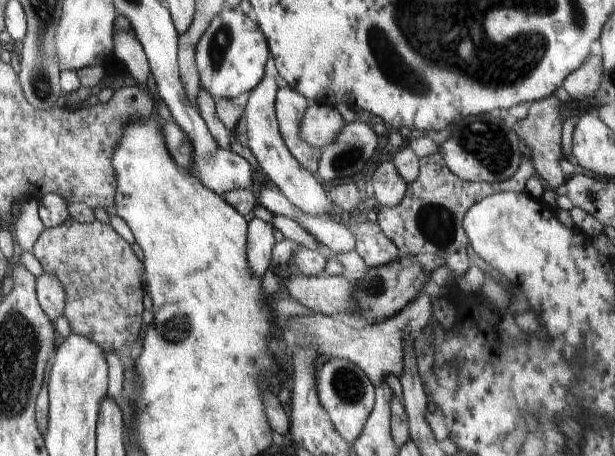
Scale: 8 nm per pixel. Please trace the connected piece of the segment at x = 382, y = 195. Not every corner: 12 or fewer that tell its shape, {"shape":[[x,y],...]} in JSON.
{"shape":[[394,162],[380,164],[370,192],[378,206],[398,206],[407,185]]}

